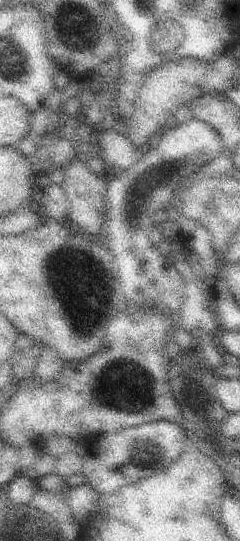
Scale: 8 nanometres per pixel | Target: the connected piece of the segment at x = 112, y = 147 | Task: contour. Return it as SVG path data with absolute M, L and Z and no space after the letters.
M107 127L107 131L97 133L95 141L97 141L97 153L109 169L121 167L125 171L143 157L143 149L133 147L131 139L127 135L117 133L115 129Z

